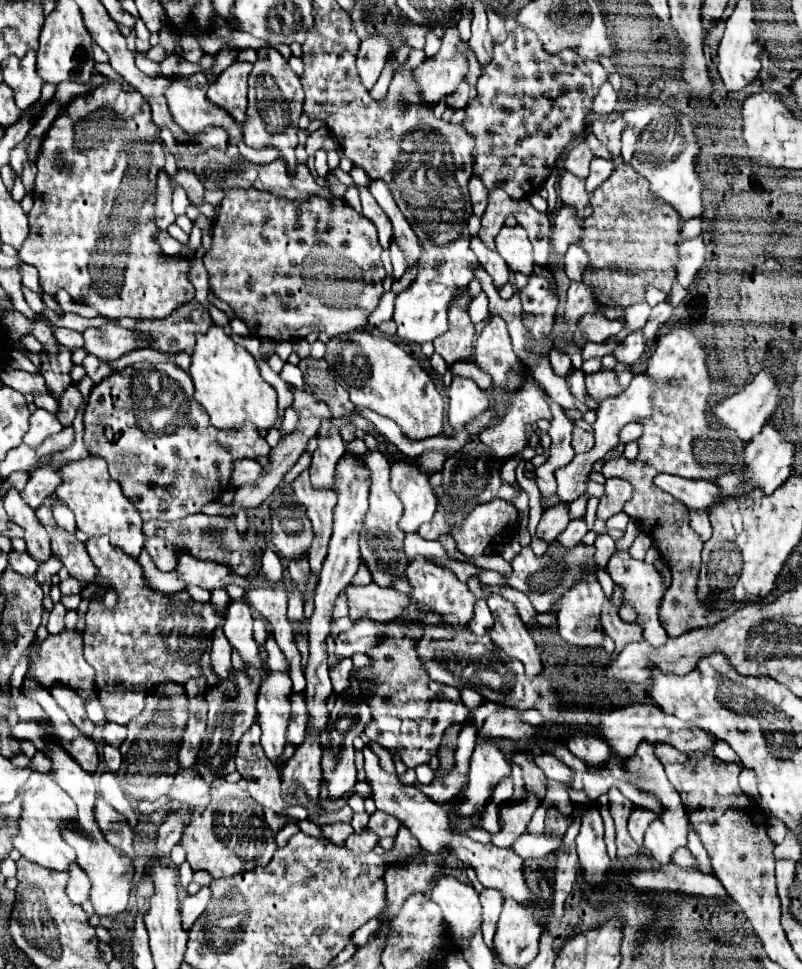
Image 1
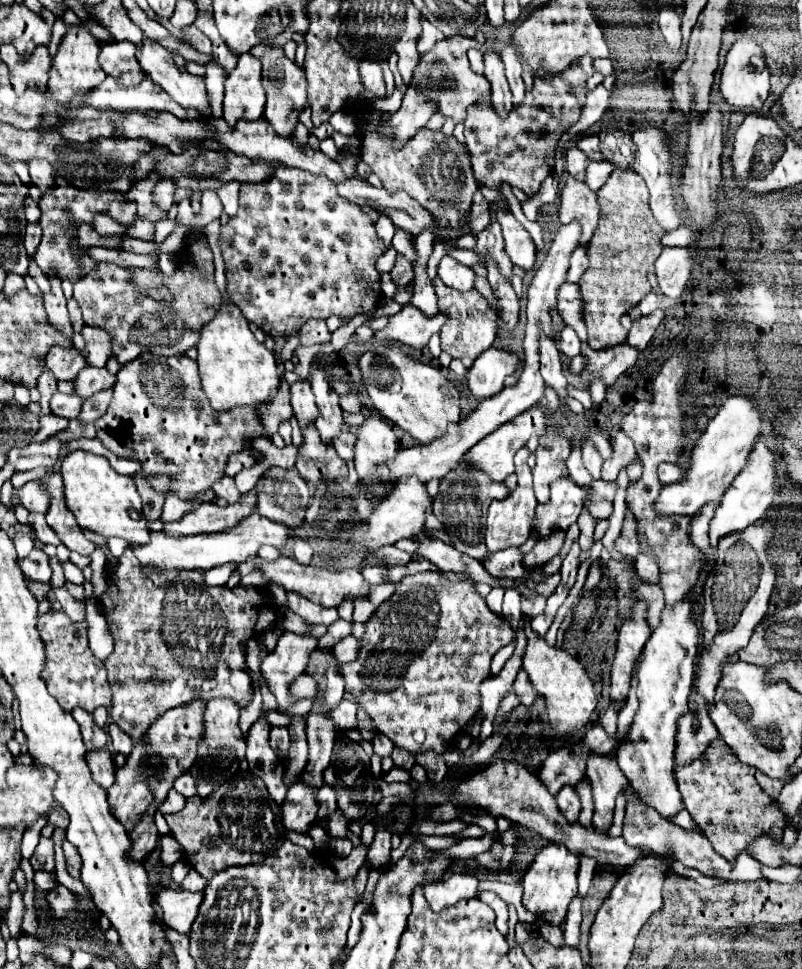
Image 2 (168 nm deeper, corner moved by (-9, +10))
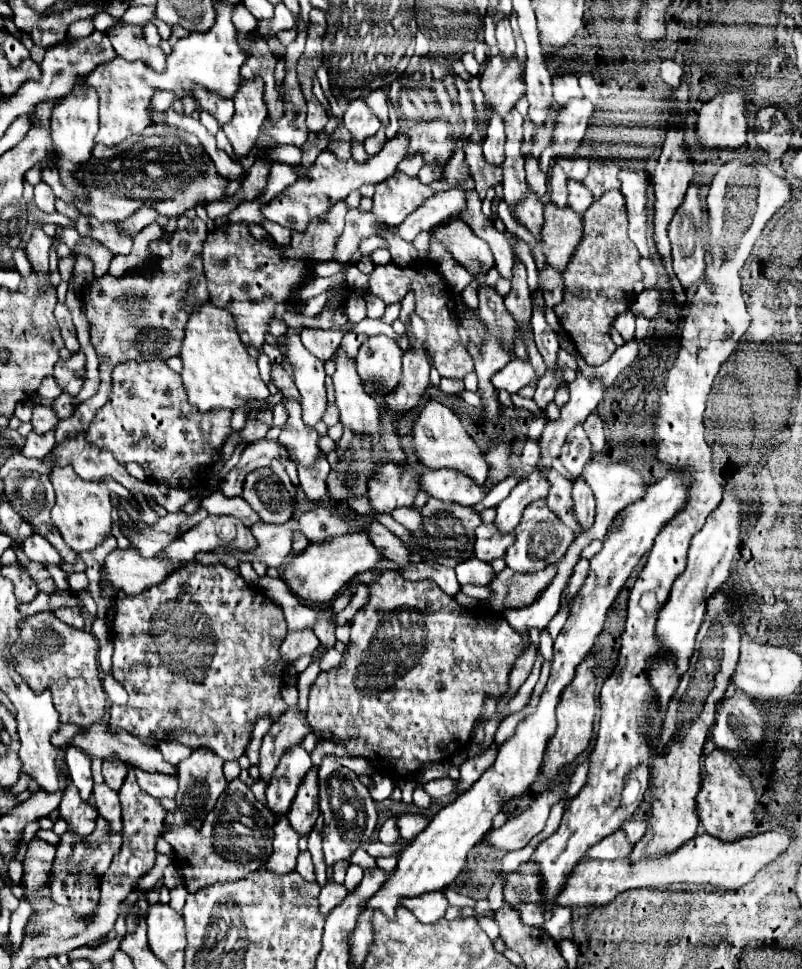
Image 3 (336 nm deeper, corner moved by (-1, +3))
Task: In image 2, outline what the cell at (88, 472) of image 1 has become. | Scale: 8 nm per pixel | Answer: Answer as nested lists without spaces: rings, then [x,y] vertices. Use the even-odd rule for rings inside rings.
[[[73,451],[63,459],[61,475],[65,483],[65,503],[67,509],[75,515],[81,529],[95,531],[107,537],[121,537],[131,545],[145,545],[149,541],[147,521],[133,521],[127,513],[129,507],[141,511],[141,497],[137,493],[135,481],[127,475],[119,475],[107,459],[97,457],[87,451]]]

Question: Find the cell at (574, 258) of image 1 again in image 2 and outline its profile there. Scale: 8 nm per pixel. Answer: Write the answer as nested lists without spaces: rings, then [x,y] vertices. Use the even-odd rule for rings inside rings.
[[[577,247],[575,253],[571,255],[571,261],[569,261],[569,271],[567,271],[567,281],[569,283],[577,283],[579,277],[585,273],[587,269],[587,251],[585,247]]]

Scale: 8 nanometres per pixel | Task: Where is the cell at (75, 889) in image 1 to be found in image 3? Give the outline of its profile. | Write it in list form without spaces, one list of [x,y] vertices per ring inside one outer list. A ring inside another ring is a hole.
[[[35,838],[29,844],[29,850],[23,858],[23,864],[25,864],[23,888],[25,888],[25,892],[43,890],[49,886],[53,860],[55,860],[55,846],[51,846],[45,840],[39,840],[39,838]]]

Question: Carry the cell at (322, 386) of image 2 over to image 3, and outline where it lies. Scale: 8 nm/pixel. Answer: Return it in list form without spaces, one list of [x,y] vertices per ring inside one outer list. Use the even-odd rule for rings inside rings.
[[[289,332],[287,340],[287,358],[293,366],[293,380],[301,392],[301,408],[303,408],[303,422],[307,426],[315,426],[321,422],[327,410],[325,398],[325,370],[323,360],[315,358],[299,340],[299,332]]]

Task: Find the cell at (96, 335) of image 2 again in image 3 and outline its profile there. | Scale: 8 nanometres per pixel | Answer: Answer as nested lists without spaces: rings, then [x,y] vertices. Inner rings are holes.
[[[79,350],[69,360],[59,360],[55,364],[55,380],[69,394],[79,394],[85,382],[85,354]]]

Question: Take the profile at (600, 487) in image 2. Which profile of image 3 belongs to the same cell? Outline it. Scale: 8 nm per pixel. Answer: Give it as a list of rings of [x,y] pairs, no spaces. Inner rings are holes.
[[[549,470],[547,478],[551,480],[551,490],[547,494],[547,504],[549,508],[575,532],[581,530],[581,524],[575,518],[573,512],[573,496],[571,496],[571,480],[567,480],[565,476],[561,476],[557,470]]]

